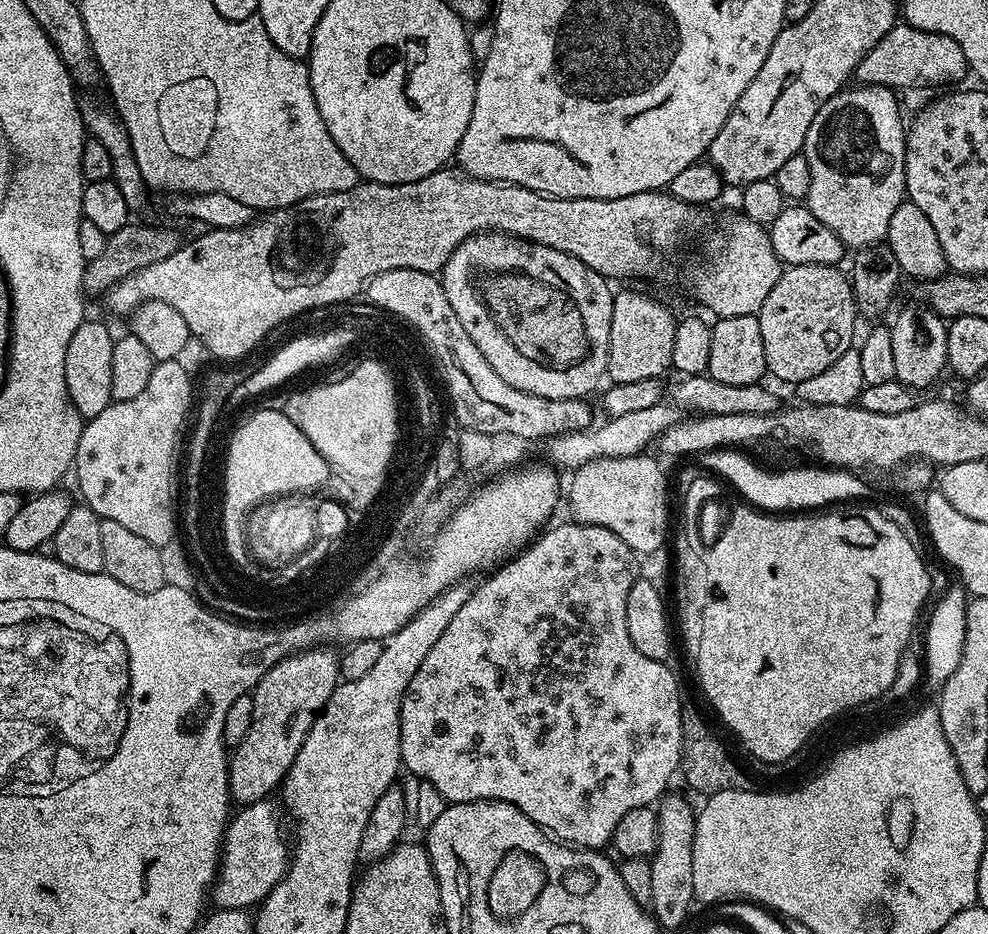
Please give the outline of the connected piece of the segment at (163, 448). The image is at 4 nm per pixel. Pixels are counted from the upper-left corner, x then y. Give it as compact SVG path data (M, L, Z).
M179 359L159 361L142 394L129 400L115 401L102 410L102 414L91 417L82 430L74 465L76 484L87 507L98 513L101 520L118 522L126 526L126 530L138 534L138 538L146 538L146 542L157 546L170 543L176 528L178 532L178 500L176 504L176 496L172 493L178 488L176 445L181 443L178 430L184 426L186 414L193 407L192 380L180 363Z

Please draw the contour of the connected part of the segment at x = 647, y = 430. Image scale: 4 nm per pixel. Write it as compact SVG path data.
M662 402L658 406L637 410L636 413L622 414L619 418L610 418L603 422L600 426L596 424L589 429L553 436L545 441L547 461L561 469L564 467L568 468L567 470L575 470L591 460L641 455L649 449L649 445L652 446L657 441L663 431L678 422L678 412L670 404Z

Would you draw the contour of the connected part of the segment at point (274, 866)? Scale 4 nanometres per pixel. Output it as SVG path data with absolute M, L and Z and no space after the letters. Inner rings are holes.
M269 798L245 804L239 809L240 813L237 811L229 819L228 829L224 831L220 867L210 893L211 903L217 909L255 909L270 890L282 882L290 859L290 840L284 837L281 805L274 801Z

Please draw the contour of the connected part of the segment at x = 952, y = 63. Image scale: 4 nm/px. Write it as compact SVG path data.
M900 22L884 34L878 45L862 58L854 76L859 83L882 85L884 88L902 91L952 84L967 77L969 72L962 46L954 38L920 31Z

